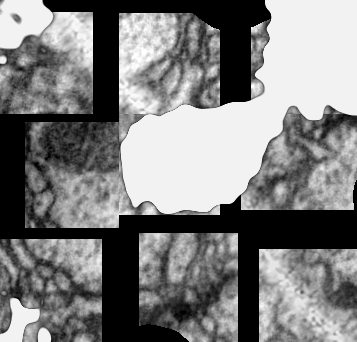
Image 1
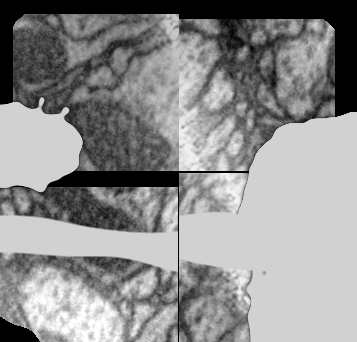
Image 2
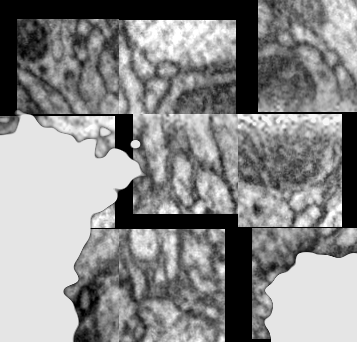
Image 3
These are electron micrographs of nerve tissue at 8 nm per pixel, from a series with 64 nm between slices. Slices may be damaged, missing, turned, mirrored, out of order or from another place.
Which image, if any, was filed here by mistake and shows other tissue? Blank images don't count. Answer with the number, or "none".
none

